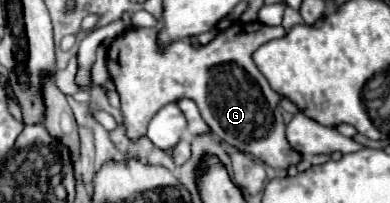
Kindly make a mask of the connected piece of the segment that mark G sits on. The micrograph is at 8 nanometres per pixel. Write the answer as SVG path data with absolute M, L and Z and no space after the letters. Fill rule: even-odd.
M235 22L233 26L219 32L209 44L201 46L199 50L195 50L187 40L179 40L179 42L171 44L165 52L159 52L157 50L157 28L131 28L131 30L123 32L121 36L117 36L113 40L113 44L107 50L107 68L117 86L119 98L121 98L121 112L123 112L123 120L125 120L123 124L127 126L127 134L131 138L143 136L149 120L157 114L159 108L187 96L187 98L195 100L207 126L229 146L237 148L239 152L253 154L255 158L259 158L261 162L265 162L271 168L287 170L291 164L293 166L299 164L301 154L297 154L297 150L293 150L289 146L289 142L285 138L285 122L283 122L281 112L277 110L283 96L277 94L269 86L267 78L259 72L257 64L253 62L253 52L259 46L263 46L265 42L275 40L275 38L285 38L285 34L287 34L287 30L283 26L267 26L263 22L249 22L249 24Z

